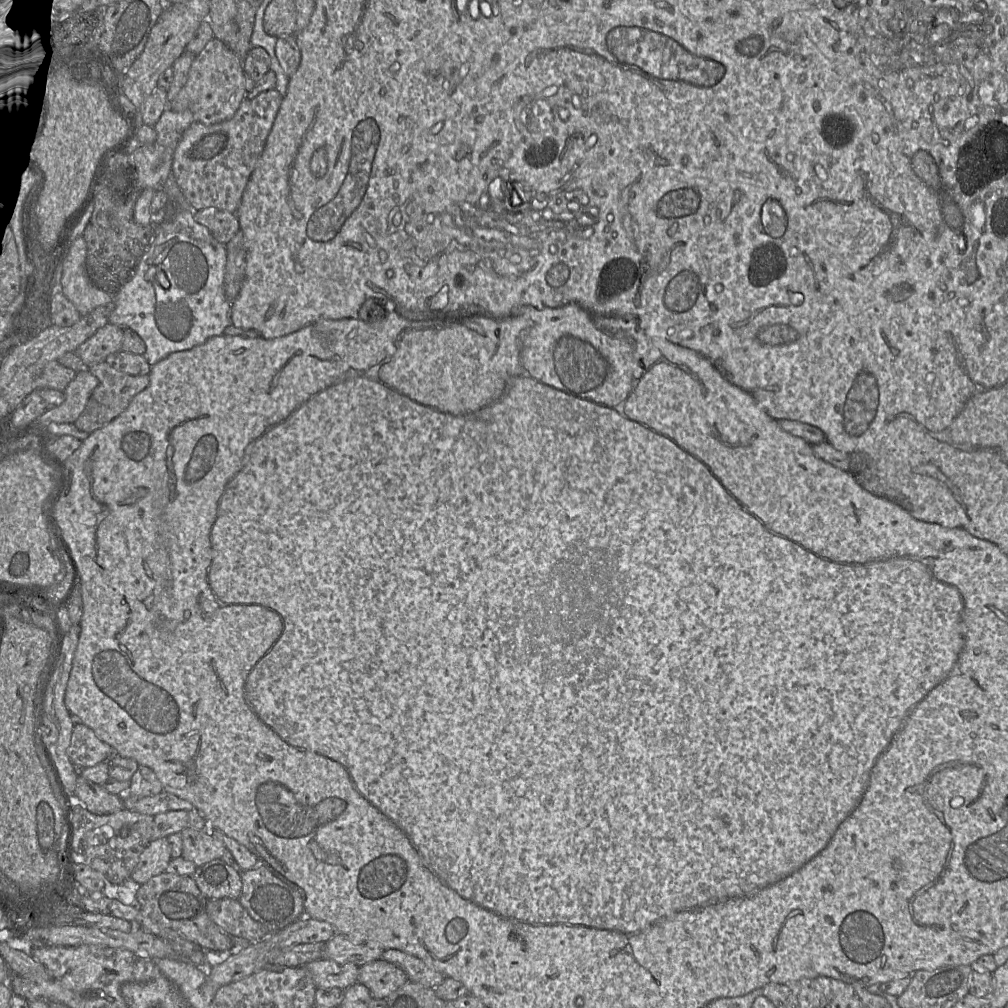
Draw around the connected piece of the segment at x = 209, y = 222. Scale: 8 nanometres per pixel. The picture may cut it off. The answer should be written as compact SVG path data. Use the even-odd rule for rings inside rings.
M214 207L195 211L194 219L205 226L213 237L226 245L240 231L240 225L235 213Z

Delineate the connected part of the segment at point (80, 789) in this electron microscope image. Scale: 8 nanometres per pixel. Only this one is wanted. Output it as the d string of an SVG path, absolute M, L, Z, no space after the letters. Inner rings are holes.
M80 775L76 781L74 798L77 804L96 815L107 815L124 809L121 796L106 791L102 785L97 785Z

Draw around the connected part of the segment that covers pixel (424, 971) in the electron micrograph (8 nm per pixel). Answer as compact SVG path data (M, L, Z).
M385 950L380 959L401 968L409 981L427 988L435 988L445 979L442 973L428 967L421 959L400 950Z

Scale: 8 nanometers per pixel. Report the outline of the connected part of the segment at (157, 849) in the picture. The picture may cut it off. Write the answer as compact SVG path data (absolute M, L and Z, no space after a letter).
M167 838L153 840L141 853L131 880L142 885L152 877L166 872L171 860L171 848Z

